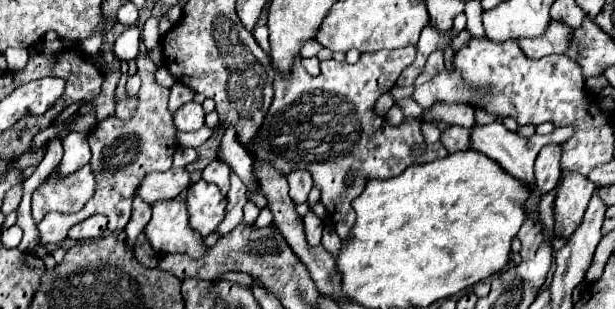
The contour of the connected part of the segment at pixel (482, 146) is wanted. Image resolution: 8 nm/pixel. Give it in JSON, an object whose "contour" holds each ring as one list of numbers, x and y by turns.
{"contour":[[493,122,493,124,487,124,487,126,473,126,471,128,471,148,477,150,477,152,483,152,485,156,491,156,503,170,507,170,509,174,521,178,523,182,535,186,533,182,533,162,535,162,535,156,539,154,539,150,545,146,545,144,555,143,560,144,570,138,573,134,573,127,568,125,564,127,556,128,551,134,539,135,533,134,531,138,523,138,519,136,517,132,511,132,503,126,503,122]]}

